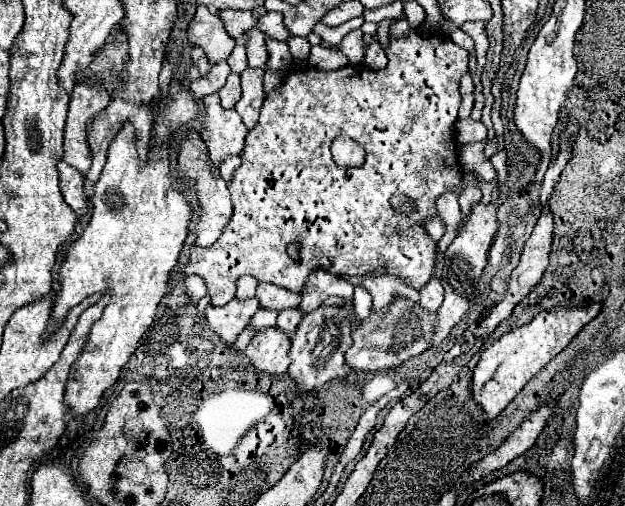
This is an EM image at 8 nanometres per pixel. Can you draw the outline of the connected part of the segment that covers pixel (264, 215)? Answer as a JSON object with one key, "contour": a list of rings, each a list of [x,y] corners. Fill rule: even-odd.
{"contour":[[[411,29],[409,35],[405,37],[389,37],[389,45],[385,49],[386,54],[389,54],[389,65],[381,71],[373,71],[365,65],[347,65],[343,69],[337,69],[337,71],[321,71],[321,69],[315,69],[311,65],[303,65],[303,69],[297,69],[293,73],[289,73],[283,83],[281,83],[281,89],[279,91],[273,91],[273,93],[267,93],[265,101],[263,101],[263,107],[261,107],[261,117],[259,117],[259,123],[255,129],[251,129],[251,135],[247,137],[245,141],[245,149],[241,153],[241,167],[235,171],[231,183],[227,185],[229,191],[231,191],[231,203],[233,203],[233,215],[229,219],[229,223],[225,225],[221,237],[207,249],[199,247],[199,245],[193,245],[191,247],[191,255],[189,255],[189,263],[185,265],[183,273],[185,275],[199,275],[205,285],[207,285],[207,291],[209,291],[209,297],[211,297],[211,305],[225,305],[229,303],[233,297],[235,297],[235,283],[241,275],[253,275],[257,281],[263,281],[263,283],[271,283],[271,285],[277,285],[277,287],[283,287],[283,289],[289,289],[289,291],[295,291],[295,293],[301,293],[309,275],[317,269],[323,269],[331,275],[367,275],[367,273],[373,273],[377,269],[385,269],[389,275],[395,275],[399,277],[405,285],[411,285],[413,289],[421,289],[429,283],[431,279],[431,273],[433,273],[433,265],[435,265],[435,241],[431,241],[431,237],[427,235],[425,231],[425,219],[429,217],[435,217],[437,215],[437,205],[435,201],[445,193],[445,191],[451,191],[451,193],[461,193],[463,189],[463,175],[462,168],[459,167],[459,161],[457,161],[457,139],[455,139],[455,121],[457,121],[457,109],[459,109],[459,103],[461,103],[461,95],[459,95],[459,79],[463,73],[467,73],[467,63],[469,63],[469,53],[459,47],[457,43],[451,41],[451,37],[443,31],[427,31],[427,29]],[[339,135],[347,135],[351,139],[355,139],[357,143],[363,145],[367,157],[365,157],[365,163],[363,167],[357,167],[357,169],[349,169],[349,167],[337,167],[333,157],[331,157],[331,143],[335,137]],[[395,193],[403,193],[403,195],[409,195],[411,201],[415,203],[417,211],[413,215],[403,215],[403,213],[397,213],[389,199],[391,195]],[[293,241],[299,241],[301,243],[301,259],[297,261],[297,265],[293,265],[293,259],[287,255],[287,245],[293,243]]]}

